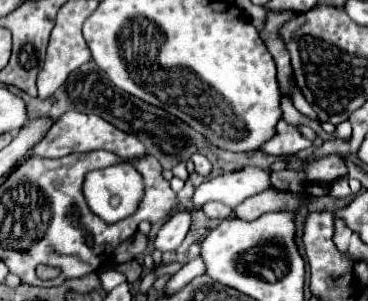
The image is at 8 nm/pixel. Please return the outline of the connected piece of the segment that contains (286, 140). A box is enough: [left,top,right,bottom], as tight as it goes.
[261,119,313,155]

